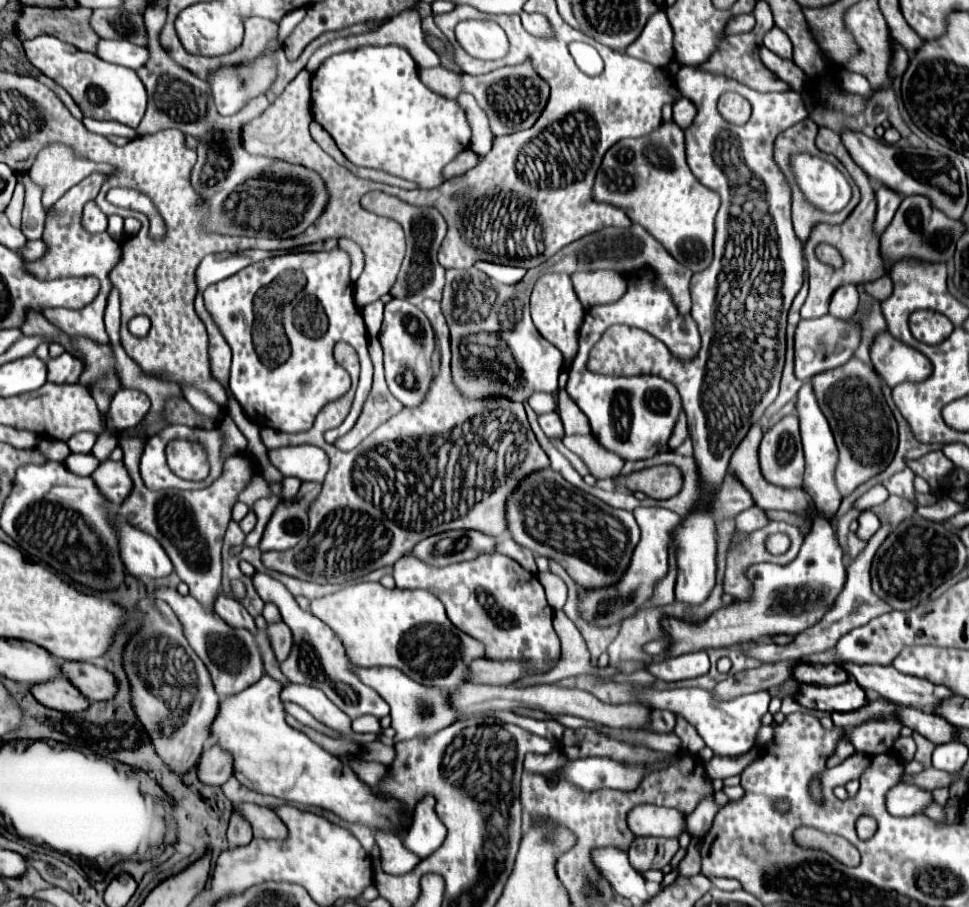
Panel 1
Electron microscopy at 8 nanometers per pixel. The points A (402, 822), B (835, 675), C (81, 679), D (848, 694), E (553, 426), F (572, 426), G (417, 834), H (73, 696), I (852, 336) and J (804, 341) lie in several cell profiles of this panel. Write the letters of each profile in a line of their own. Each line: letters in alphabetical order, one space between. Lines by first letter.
A
B
C
D
E
F
G
H
I J

